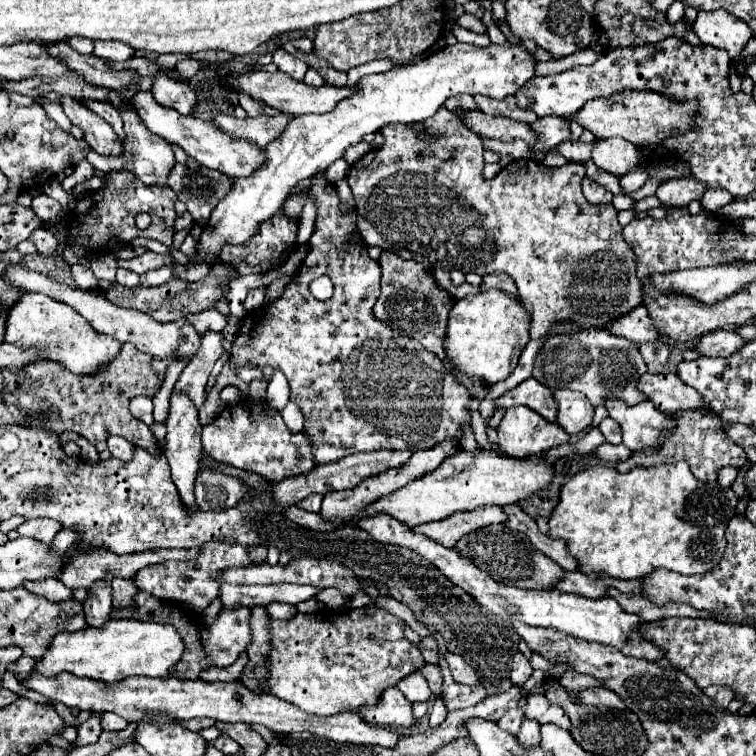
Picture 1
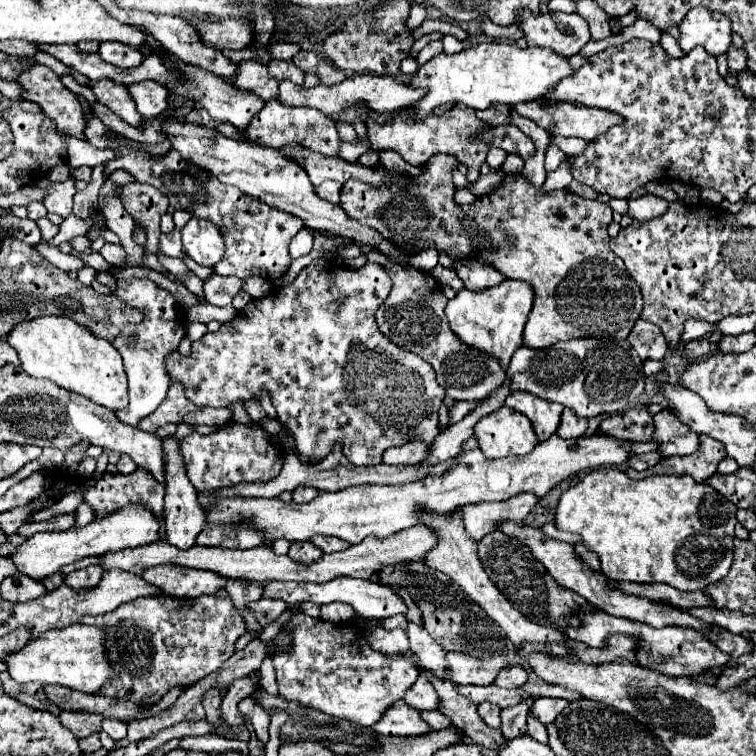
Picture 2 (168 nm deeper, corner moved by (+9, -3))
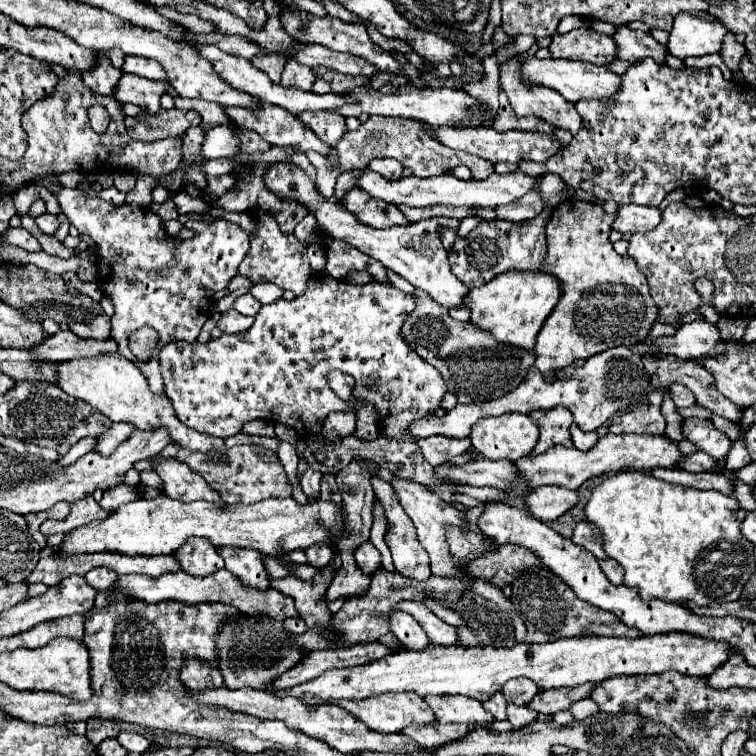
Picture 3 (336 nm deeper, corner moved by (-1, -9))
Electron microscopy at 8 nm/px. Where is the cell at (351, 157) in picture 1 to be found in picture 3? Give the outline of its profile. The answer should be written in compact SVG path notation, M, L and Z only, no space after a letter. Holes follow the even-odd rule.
M319 111L319 113L301 113L301 121L307 123L307 127L327 145L335 147L337 141L345 135L345 117L337 111Z

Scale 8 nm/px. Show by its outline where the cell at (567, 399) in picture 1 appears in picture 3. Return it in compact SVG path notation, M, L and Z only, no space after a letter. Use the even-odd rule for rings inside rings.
M575 423L571 425L571 439L573 439L573 445L579 449L579 451L589 451L595 443L597 443L597 433L591 431L591 433L583 433L581 429L575 429Z

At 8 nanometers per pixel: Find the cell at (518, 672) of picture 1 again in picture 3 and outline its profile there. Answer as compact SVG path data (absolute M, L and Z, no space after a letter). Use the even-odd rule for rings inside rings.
M511 679L501 689L507 703L513 703L513 705L529 705L537 691L539 689L535 687L535 683L527 681L527 679Z

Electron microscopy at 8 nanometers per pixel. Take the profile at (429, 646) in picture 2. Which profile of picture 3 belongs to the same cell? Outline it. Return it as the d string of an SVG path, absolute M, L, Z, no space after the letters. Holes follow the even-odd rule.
M391 609L389 629L407 649L425 649L429 643L423 629L419 629L419 623L401 609Z

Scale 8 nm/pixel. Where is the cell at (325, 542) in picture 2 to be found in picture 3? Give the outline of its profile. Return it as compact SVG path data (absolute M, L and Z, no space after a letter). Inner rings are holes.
M369 541L363 543L355 551L355 559L357 559L357 565L363 569L363 573L367 573L367 575L373 575L381 567L381 553Z

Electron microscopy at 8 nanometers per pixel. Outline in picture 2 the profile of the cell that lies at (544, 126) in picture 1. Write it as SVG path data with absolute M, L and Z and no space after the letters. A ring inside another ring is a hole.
M501 125L501 127L493 127L491 131L483 133L485 143L489 143L491 147L501 147L507 153L515 153L521 155L523 159L529 159L535 155L535 143L529 135L525 135L519 127L515 125Z

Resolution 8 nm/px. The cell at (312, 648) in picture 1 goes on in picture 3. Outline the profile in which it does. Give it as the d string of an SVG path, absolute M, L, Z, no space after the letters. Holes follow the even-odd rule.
M385 693L383 697L371 697L371 701L343 701L343 709L355 713L359 721L379 733L401 733L409 725L431 725L437 721L431 707L413 693Z

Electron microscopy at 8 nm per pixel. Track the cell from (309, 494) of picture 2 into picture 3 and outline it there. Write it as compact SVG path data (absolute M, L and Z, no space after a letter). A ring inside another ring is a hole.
M305 469L299 477L303 493L307 497L319 497L319 481L321 481L323 473L321 471L313 471L313 469Z

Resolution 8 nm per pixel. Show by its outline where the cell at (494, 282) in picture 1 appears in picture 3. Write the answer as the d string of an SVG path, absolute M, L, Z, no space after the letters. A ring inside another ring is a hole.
M551 211L539 215L539 219L531 219L525 223L511 223L503 219L493 219L487 223L479 223L473 231L465 237L457 237L453 249L449 251L449 263L455 277L465 283L469 289L481 287L483 283L491 281L503 271L521 269L521 271L535 271L539 269L541 261L547 255L547 239L545 239L545 225L551 219Z

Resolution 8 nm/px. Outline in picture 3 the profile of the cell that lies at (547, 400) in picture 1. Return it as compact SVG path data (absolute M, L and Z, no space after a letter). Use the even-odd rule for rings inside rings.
M557 405L555 409L547 409L547 411L535 411L529 417L537 423L541 431L539 441L531 455L545 453L553 445L573 447L573 441L569 437L569 427L573 423L573 417L571 413L567 413L567 409L563 409L563 405Z

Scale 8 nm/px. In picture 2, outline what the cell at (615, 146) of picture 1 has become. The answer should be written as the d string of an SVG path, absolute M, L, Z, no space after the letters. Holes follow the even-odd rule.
M553 137L551 139L553 143L557 143L557 147L565 153L565 155L581 155L583 151L585 151L585 147L587 147L587 141L583 141L583 139L561 139L561 137Z

